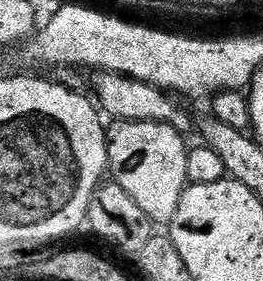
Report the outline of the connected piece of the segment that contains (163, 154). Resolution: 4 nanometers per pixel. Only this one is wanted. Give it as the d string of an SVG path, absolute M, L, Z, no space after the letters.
M117 120L114 121L107 128L107 166L109 169L109 176L114 183L121 186L121 190L125 190L125 194L129 194L129 198L133 198L133 202L137 202L137 206L141 206L141 210L145 210L145 214L156 225L163 224L163 226L170 225L173 214L177 214L177 206L183 197L183 190L188 184L196 184L197 186L206 186L212 182L221 182L228 179L227 171L225 170L225 162L221 162L221 158L214 153L213 149L206 146L198 146L187 156L187 144L184 133L173 130L173 126L168 124L158 124L157 122L133 122L132 120Z

